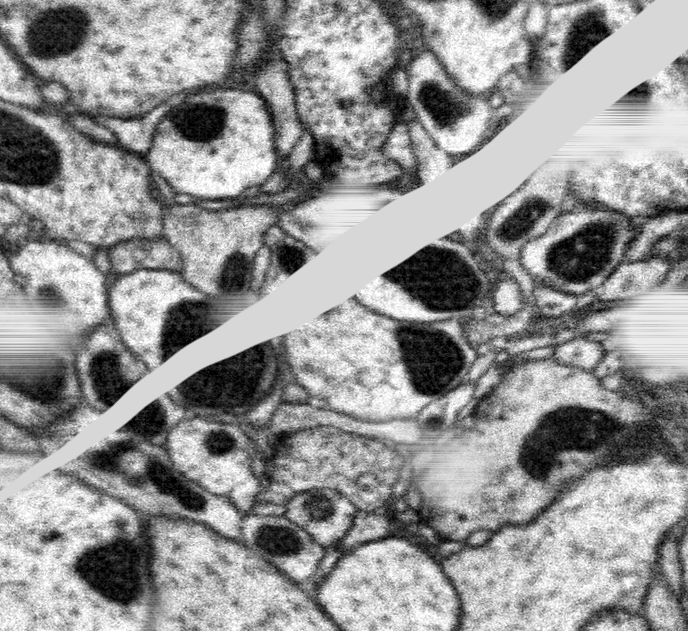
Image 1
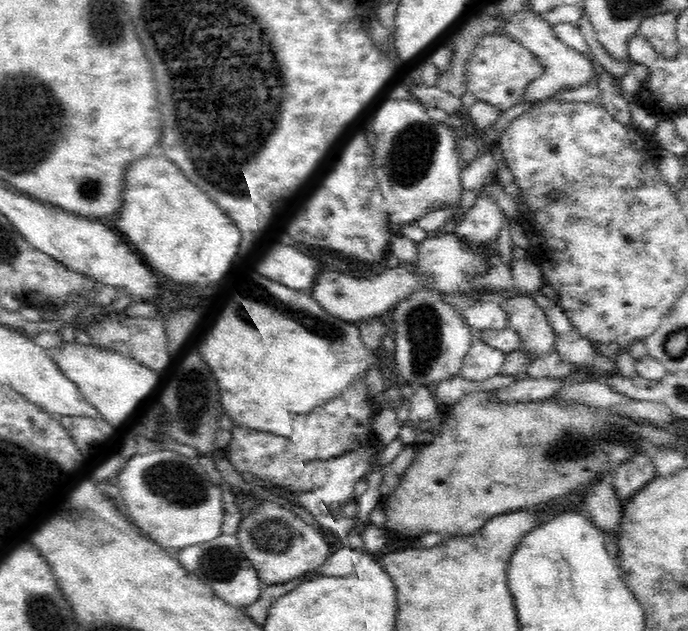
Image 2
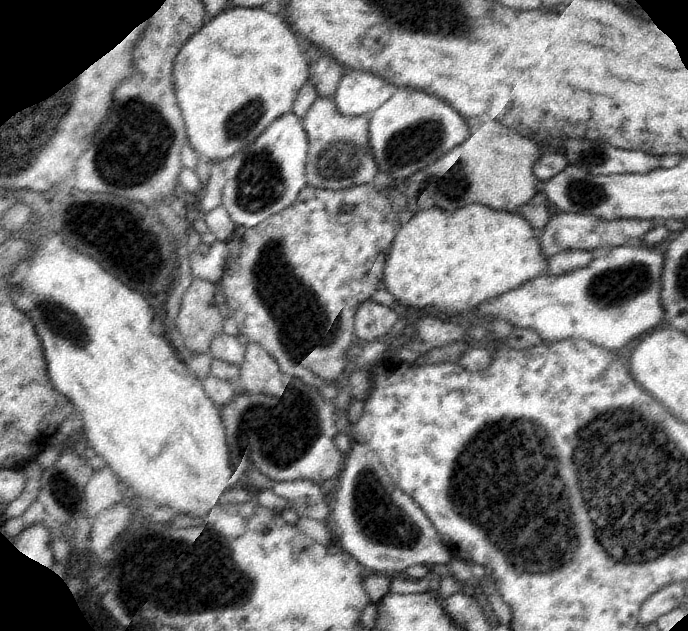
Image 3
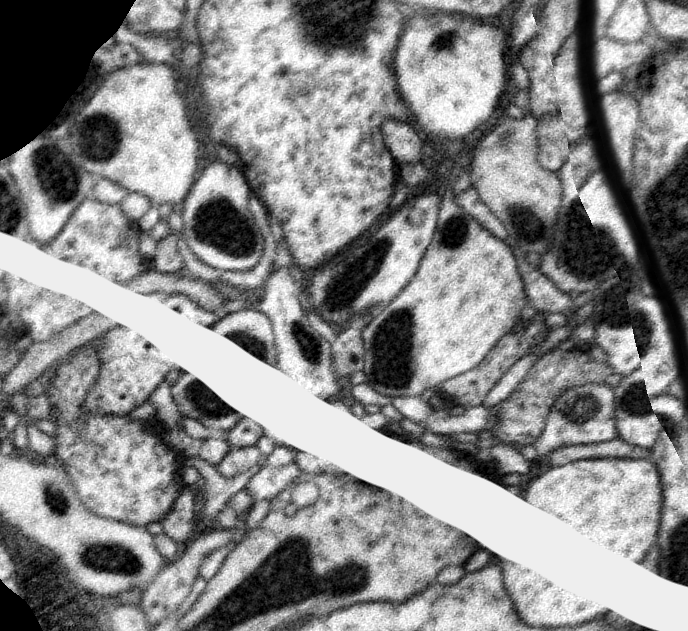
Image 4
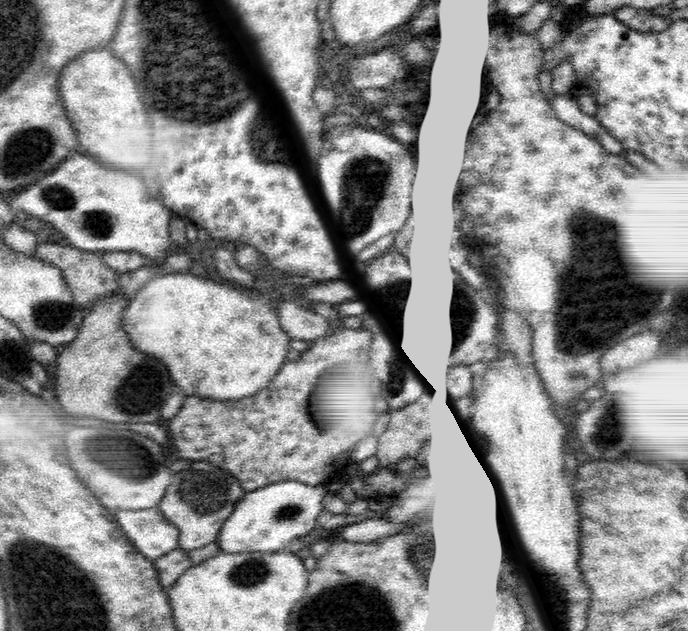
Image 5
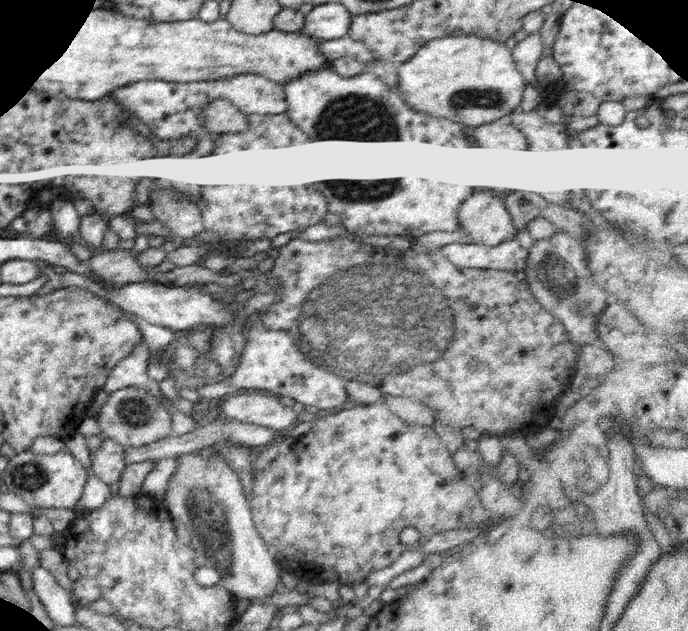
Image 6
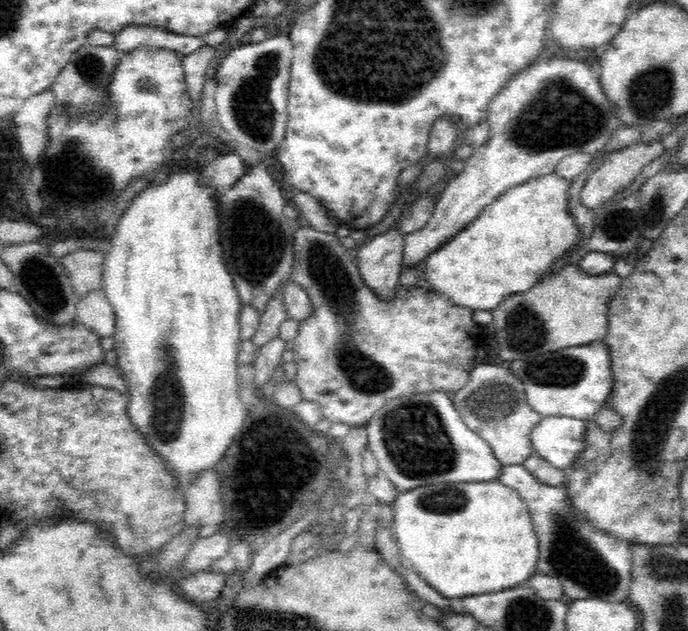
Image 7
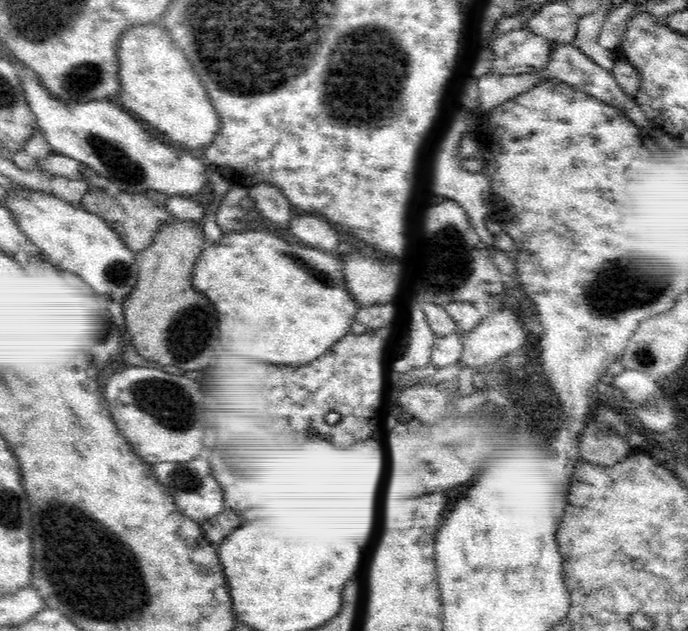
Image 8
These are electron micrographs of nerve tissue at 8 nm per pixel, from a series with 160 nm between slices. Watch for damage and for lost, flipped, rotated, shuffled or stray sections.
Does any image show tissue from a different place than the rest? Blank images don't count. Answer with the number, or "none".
6

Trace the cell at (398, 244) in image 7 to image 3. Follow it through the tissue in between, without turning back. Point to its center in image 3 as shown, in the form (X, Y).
(371, 320)

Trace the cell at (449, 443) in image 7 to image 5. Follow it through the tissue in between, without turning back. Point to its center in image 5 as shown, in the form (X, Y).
(269, 519)

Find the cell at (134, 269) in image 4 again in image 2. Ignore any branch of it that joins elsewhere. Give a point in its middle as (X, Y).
(499, 71)

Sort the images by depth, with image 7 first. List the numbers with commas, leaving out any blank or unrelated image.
7, 3, 5, 8, 2, 4, 1

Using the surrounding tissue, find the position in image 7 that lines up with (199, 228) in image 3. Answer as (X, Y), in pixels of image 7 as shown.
(324, 441)

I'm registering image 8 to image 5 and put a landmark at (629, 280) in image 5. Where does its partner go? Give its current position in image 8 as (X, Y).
(637, 261)

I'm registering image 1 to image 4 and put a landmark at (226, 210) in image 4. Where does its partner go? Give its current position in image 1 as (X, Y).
(444, 106)

